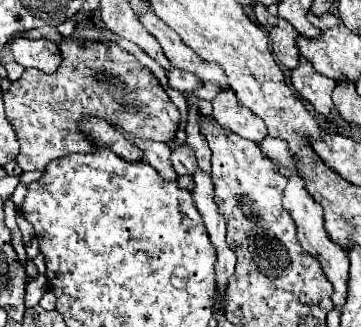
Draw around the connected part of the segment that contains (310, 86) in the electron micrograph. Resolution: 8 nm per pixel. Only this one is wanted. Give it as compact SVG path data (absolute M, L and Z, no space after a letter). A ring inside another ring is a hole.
M301 57L299 67L293 69L293 73L291 73L291 83L293 83L295 91L303 99L307 99L317 113L329 115L333 111L331 93L337 87L337 83L329 81L329 77L317 73L309 59Z

